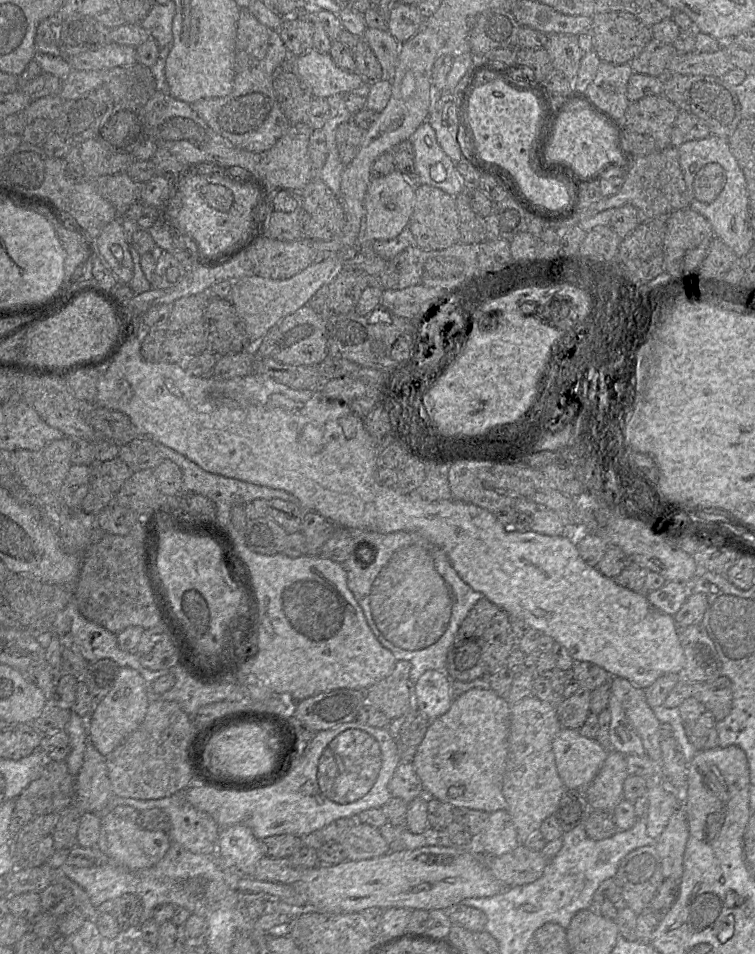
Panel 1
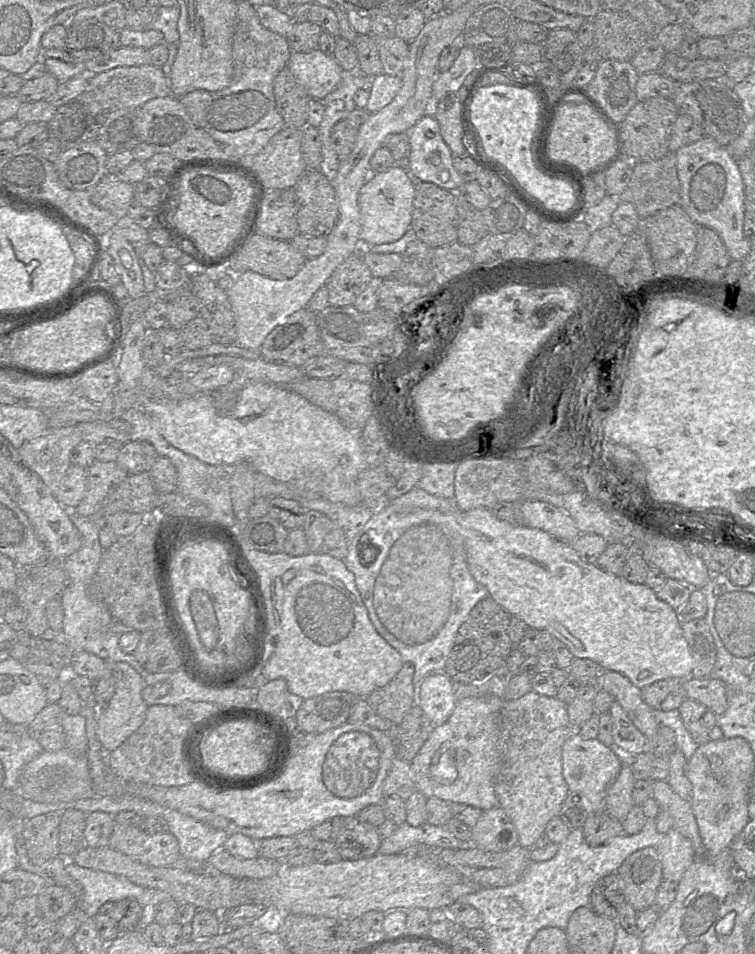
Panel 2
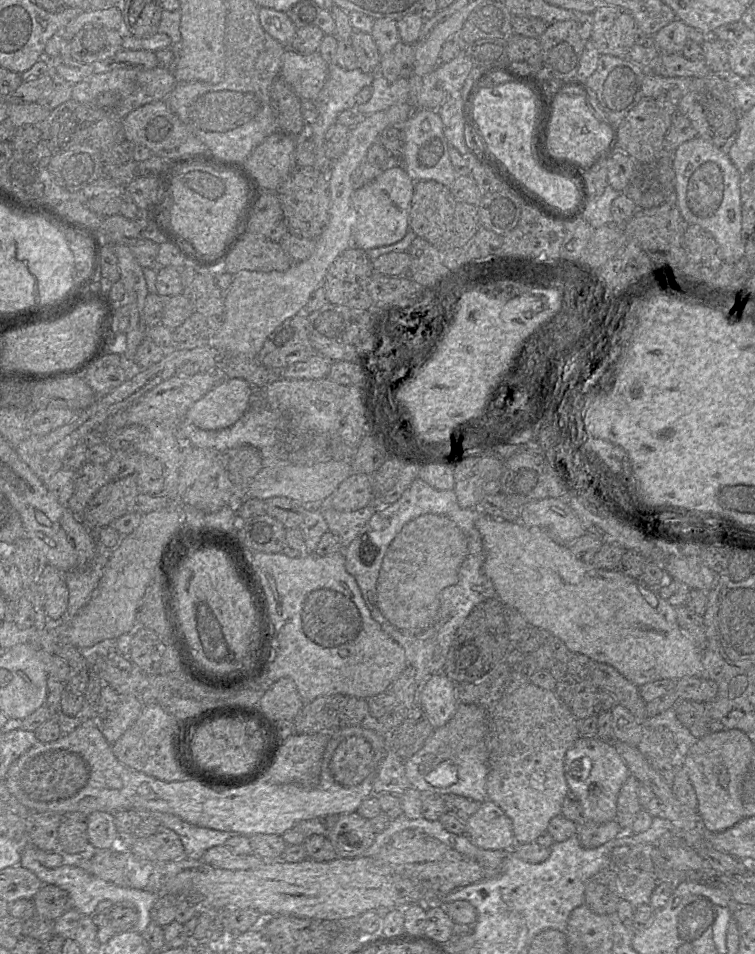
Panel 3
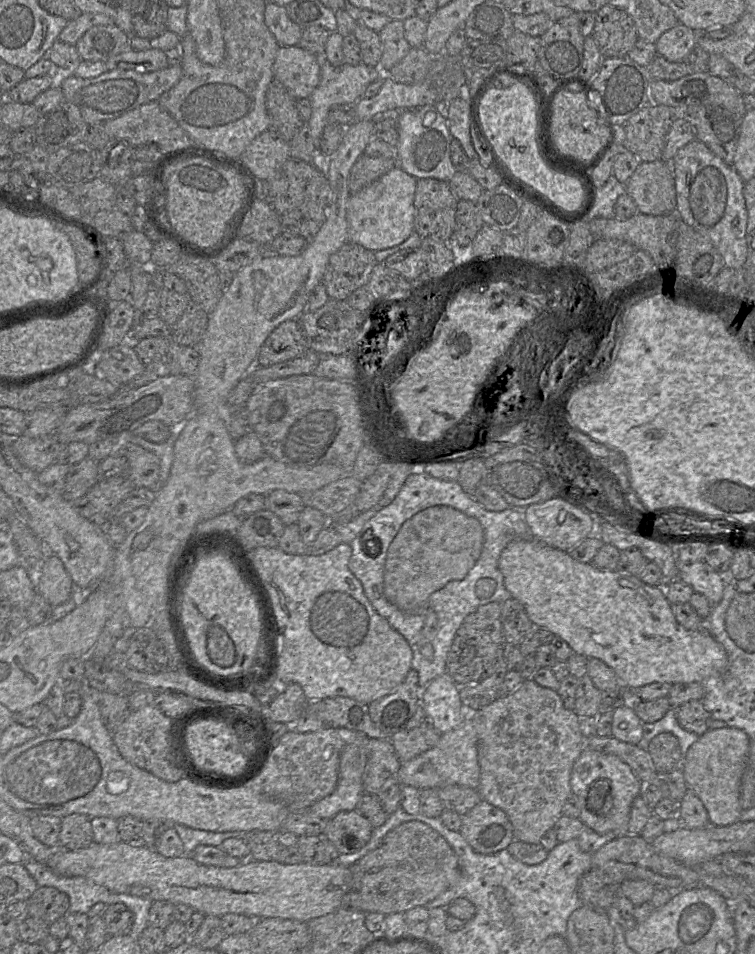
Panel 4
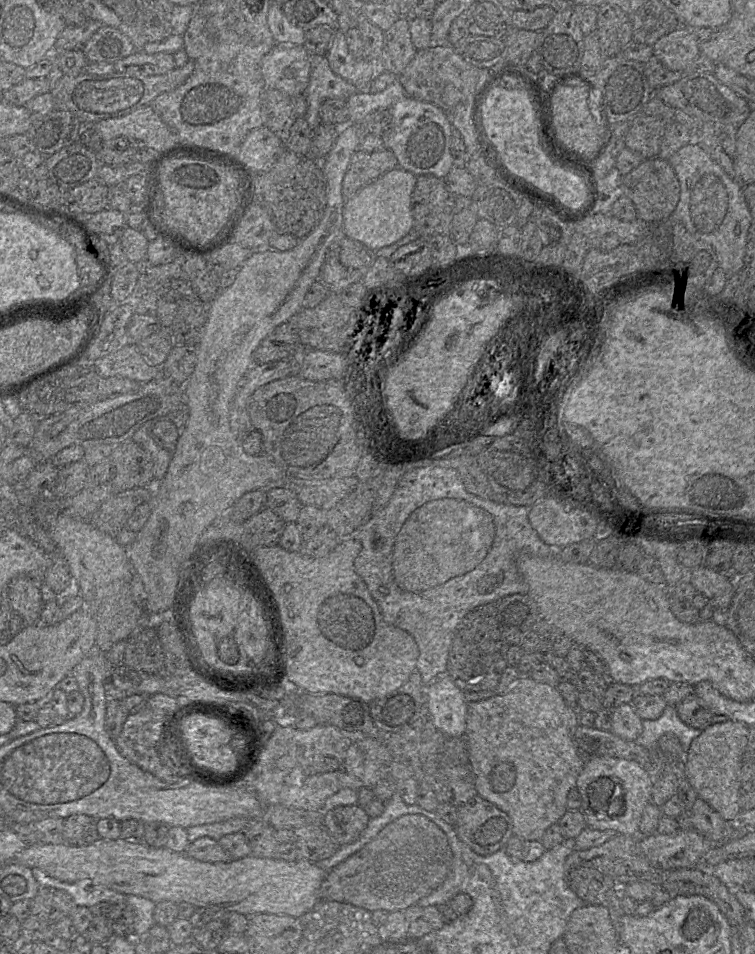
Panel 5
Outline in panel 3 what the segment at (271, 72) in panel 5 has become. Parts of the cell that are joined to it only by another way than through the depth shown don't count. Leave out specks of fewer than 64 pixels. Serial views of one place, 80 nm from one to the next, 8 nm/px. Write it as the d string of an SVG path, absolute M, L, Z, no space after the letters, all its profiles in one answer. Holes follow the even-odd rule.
M286 48L280 76L301 99L315 100L327 79L328 66L319 51L301 54Z

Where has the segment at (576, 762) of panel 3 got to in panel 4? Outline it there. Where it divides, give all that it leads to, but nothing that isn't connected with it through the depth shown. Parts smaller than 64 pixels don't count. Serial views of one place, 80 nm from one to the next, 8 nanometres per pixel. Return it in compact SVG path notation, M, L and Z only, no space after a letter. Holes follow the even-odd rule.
M584 748L575 761L570 777L571 793L577 796L580 807L580 820L587 829L598 833L615 831L628 834L627 828L633 800L642 793L644 784L633 773L631 767L614 754Z

